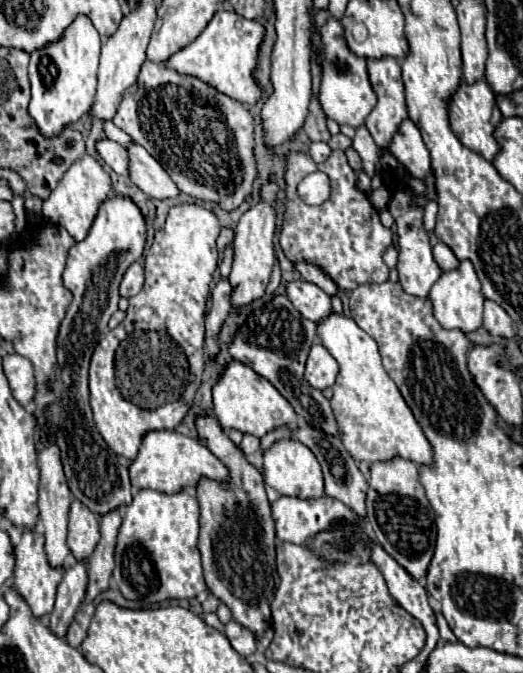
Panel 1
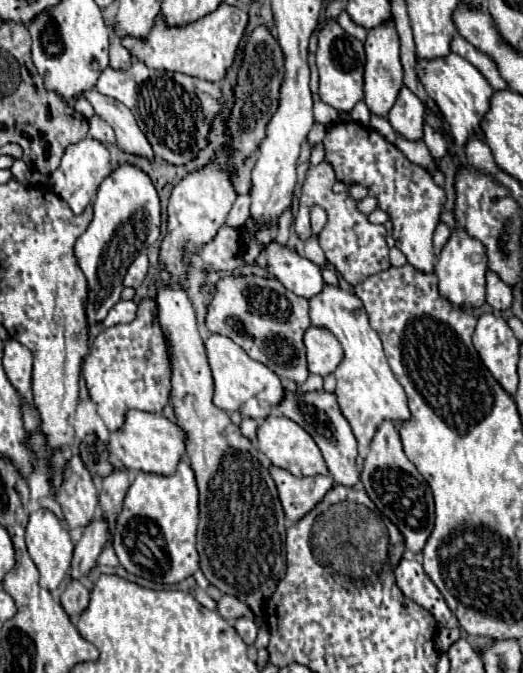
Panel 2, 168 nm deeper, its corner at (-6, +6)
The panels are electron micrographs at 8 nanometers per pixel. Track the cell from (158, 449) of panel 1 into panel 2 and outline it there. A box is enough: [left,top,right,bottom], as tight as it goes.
[107,409,185,475]

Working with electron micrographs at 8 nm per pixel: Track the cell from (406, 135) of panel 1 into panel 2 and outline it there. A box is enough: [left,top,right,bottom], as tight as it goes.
[387,85,425,139]

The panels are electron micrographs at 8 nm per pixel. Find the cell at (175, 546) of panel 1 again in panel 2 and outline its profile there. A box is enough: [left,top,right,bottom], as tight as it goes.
[113,459,199,585]

